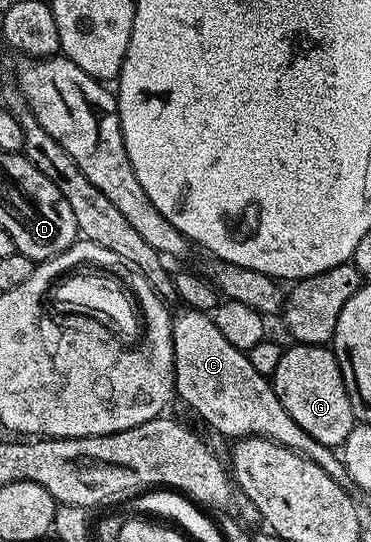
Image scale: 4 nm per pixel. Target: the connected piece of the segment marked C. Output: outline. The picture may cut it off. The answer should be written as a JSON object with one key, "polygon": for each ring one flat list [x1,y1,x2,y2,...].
{"polygon":[[182,308,173,315,174,389,212,429,229,440,239,438,271,438,284,448,292,448,308,460,320,464,332,480,345,483,346,469,341,457,331,447,320,444,284,412,284,404,276,396,271,379,252,368,249,353,232,348,216,328,210,314]]}

